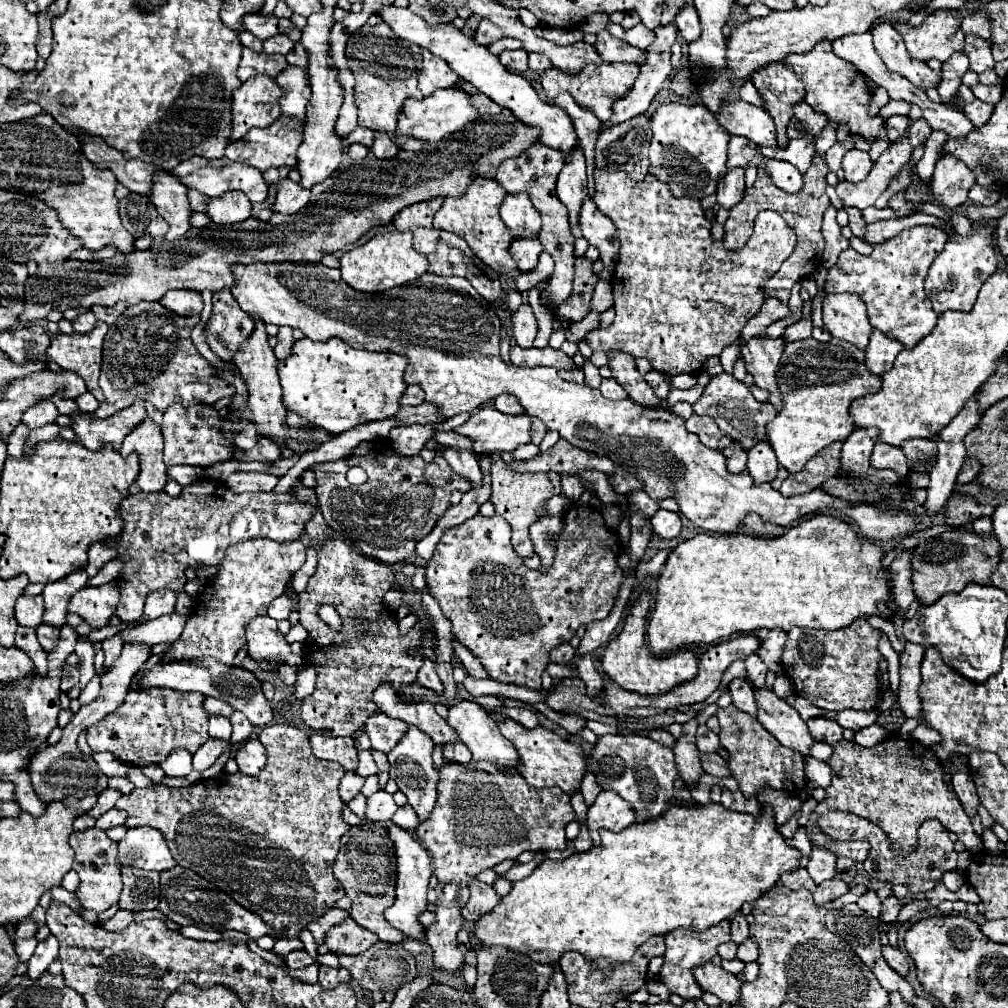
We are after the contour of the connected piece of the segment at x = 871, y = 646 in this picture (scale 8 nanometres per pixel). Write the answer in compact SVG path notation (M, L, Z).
M856 619L846 629L822 631L822 629L790 629L784 649L782 649L782 669L790 677L796 695L808 699L816 707L828 711L844 709L876 709L880 697L878 685L878 665L880 651L878 641L882 637L880 629L868 625L866 619Z

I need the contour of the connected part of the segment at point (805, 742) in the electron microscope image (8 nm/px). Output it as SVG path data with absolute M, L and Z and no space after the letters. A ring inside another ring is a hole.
M752 685L756 703L758 703L758 721L784 745L802 755L808 755L810 745L814 743L812 735L808 733L806 723L798 715L794 707L790 707L784 699L776 697L772 689L766 685L756 687Z

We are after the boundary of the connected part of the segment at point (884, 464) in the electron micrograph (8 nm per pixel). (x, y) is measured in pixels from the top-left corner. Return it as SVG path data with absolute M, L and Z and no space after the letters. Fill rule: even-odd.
M876 443L870 459L874 469L892 469L905 478L909 474L907 459L900 447L892 447L886 443Z

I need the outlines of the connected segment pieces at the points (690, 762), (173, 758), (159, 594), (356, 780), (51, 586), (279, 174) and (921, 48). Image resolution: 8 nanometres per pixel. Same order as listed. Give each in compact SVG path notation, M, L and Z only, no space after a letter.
M692 719L688 723L682 725L682 735L676 739L676 745L674 745L674 753L678 757L678 775L686 781L686 785L690 785L692 781L696 781L704 769L700 767L700 751L694 743L694 735L696 735L696 727L698 727L698 721Z
M176 749L160 767L168 777L186 777L192 771L192 755L184 749Z
M172 589L152 591L146 599L146 605L144 605L144 619L152 621L152 619L158 619L166 613L172 613L174 605L176 605L176 591L172 591Z
M346 773L346 775L342 777L342 781L340 781L340 787L338 787L342 801L344 801L344 803L352 801L352 799L360 793L362 785L364 785L364 777L360 777L360 775L356 775L356 773Z
M76 571L70 573L68 577L60 579L58 583L48 583L44 587L44 601L46 601L46 611L44 611L44 621L52 623L56 627L66 625L66 613L68 613L68 601L72 595L88 585L88 575L86 571Z
M284 166L284 167L278 168L278 169L275 167L272 167L263 173L263 178L266 182L266 184L269 186L272 183L277 183L280 179L287 177L289 171L293 168L296 169L296 166L295 167Z
M938 9L932 15L928 15L926 21L916 29L906 23L898 23L894 25L894 29L902 35L902 39L906 41L906 49L914 59L920 59L920 61L937 59L944 62L952 53L964 49L964 33L960 29L960 21L962 21L962 13L958 9Z

